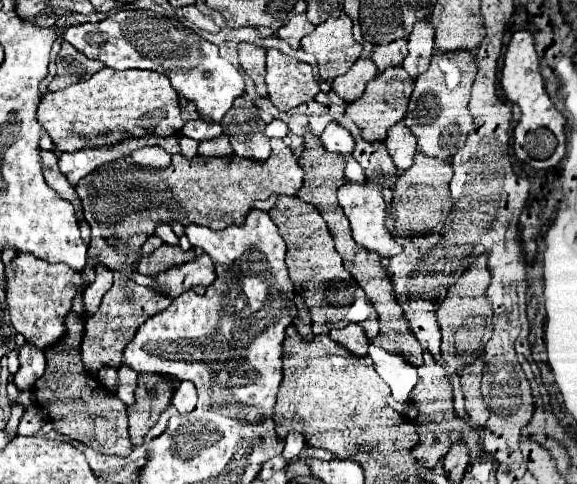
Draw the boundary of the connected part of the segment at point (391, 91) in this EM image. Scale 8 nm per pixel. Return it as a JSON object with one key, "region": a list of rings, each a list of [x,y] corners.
{"region":[[[389,66],[387,70],[383,70],[383,74],[377,74],[377,78],[367,84],[361,98],[347,106],[345,116],[349,116],[361,128],[361,134],[367,142],[381,142],[385,140],[387,130],[405,116],[413,92],[413,82],[415,80],[403,70],[403,66]]]}

